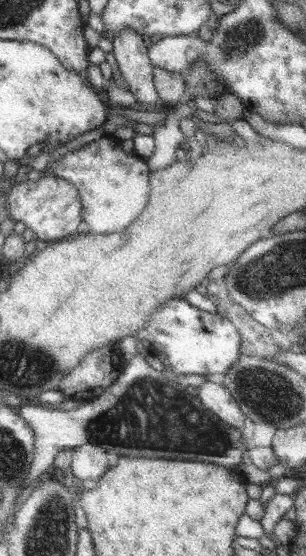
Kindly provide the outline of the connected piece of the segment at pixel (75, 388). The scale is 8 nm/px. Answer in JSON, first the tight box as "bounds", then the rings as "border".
{"bounds":[57,341,125,402],"border":[[[118,341],[89,351],[79,364],[61,378],[57,390],[69,402],[86,402],[97,398],[113,384],[125,364],[119,357]]]}

